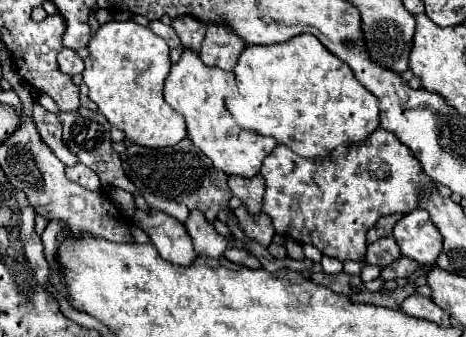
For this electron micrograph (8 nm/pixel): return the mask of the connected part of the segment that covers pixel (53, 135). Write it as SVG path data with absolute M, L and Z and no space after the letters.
M33 96L33 122L43 138L43 142L53 150L53 154L59 156L59 160L65 164L65 166L73 166L77 164L77 156L71 154L67 150L67 146L63 144L61 140L61 122L57 120L55 114L47 112L39 102L37 102L37 96Z

